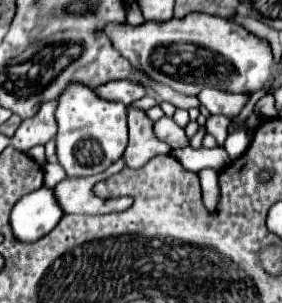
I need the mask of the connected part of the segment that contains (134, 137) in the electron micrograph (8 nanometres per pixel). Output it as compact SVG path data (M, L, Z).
M127 107L127 121L129 121L129 147L123 155L127 167L143 167L155 155L171 153L171 147L157 139L153 133L153 121L145 115L143 109Z

